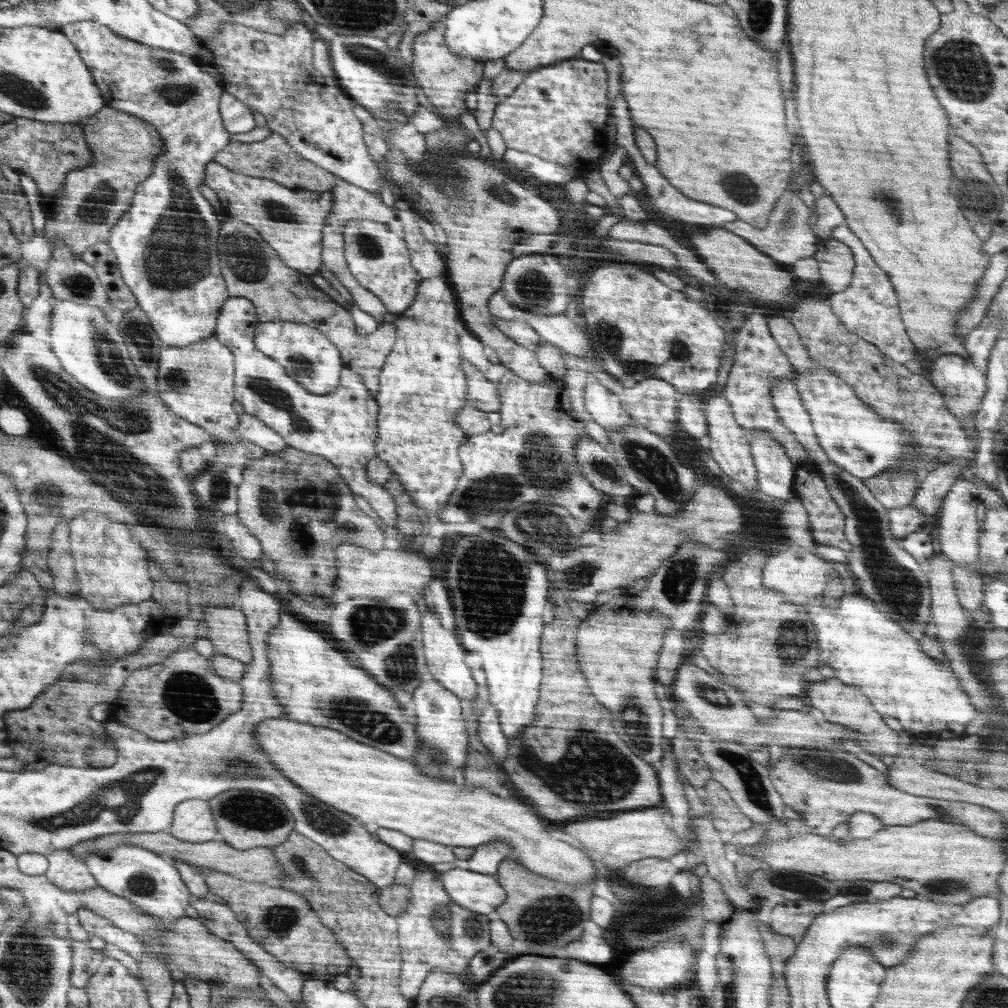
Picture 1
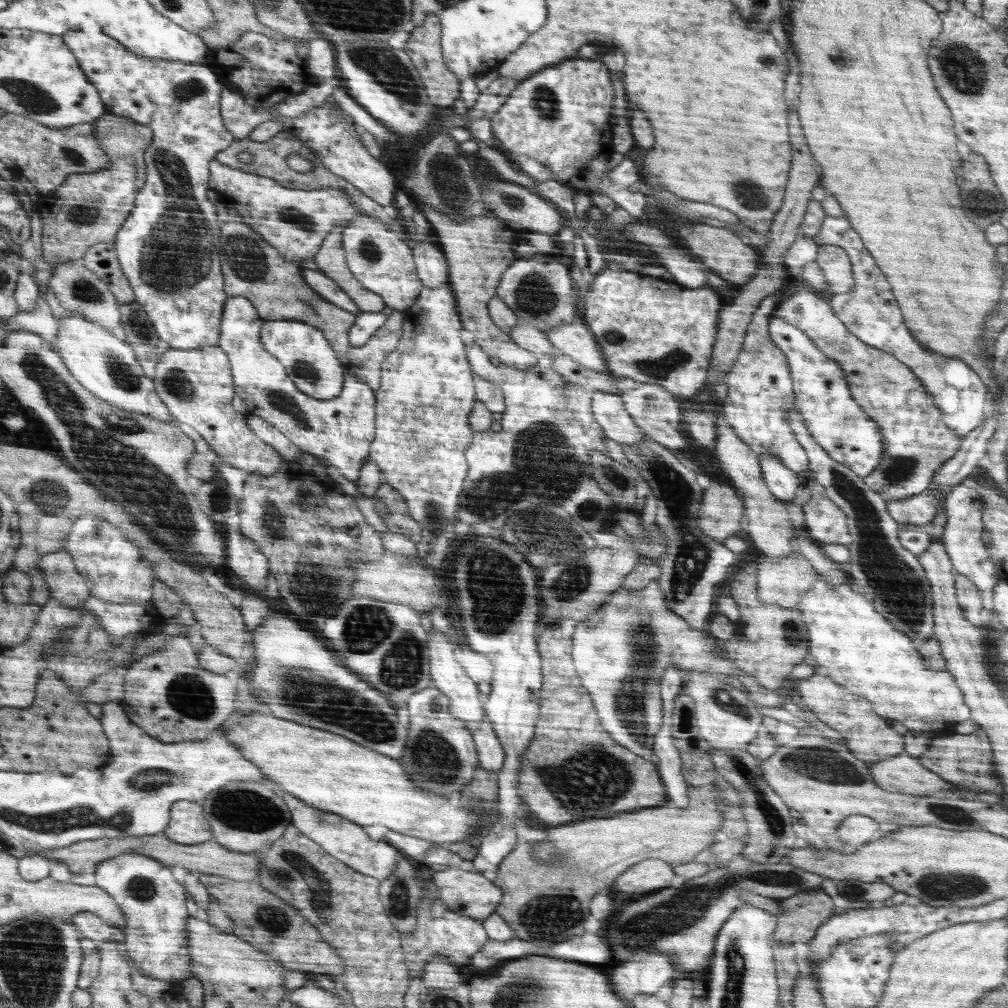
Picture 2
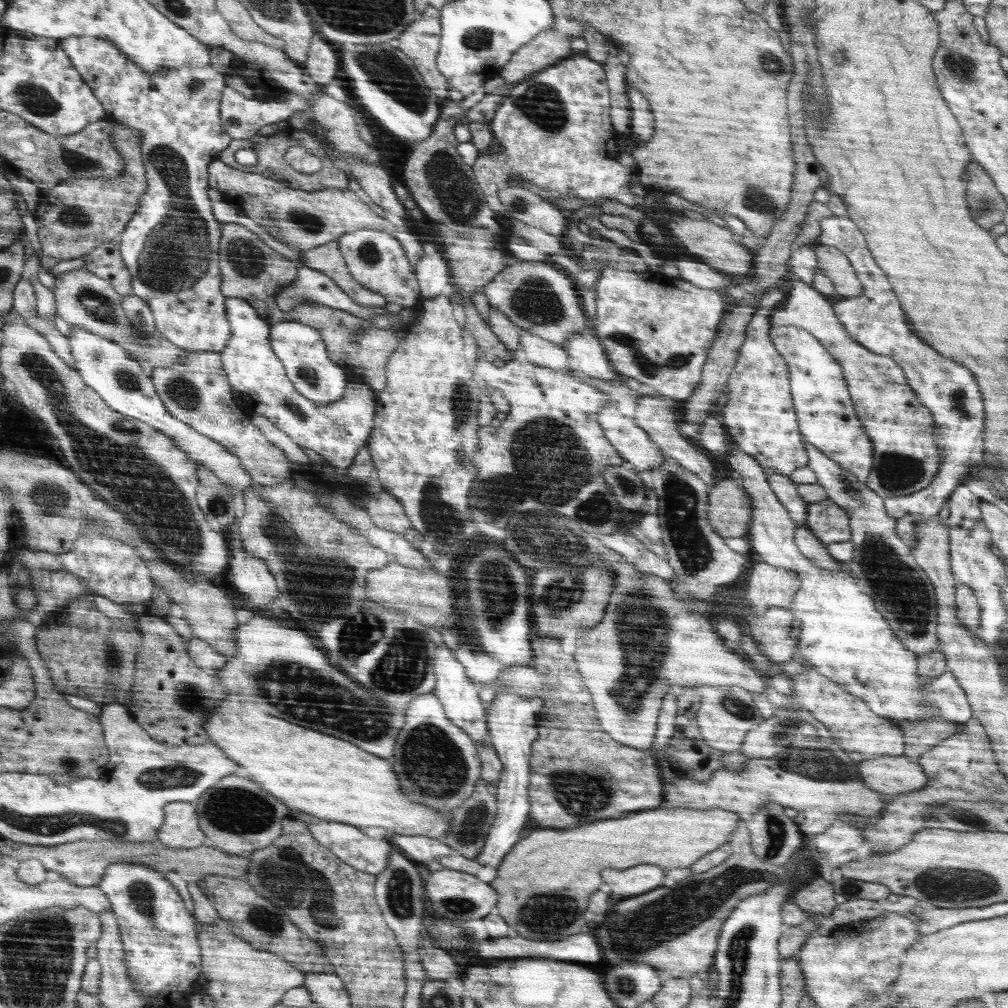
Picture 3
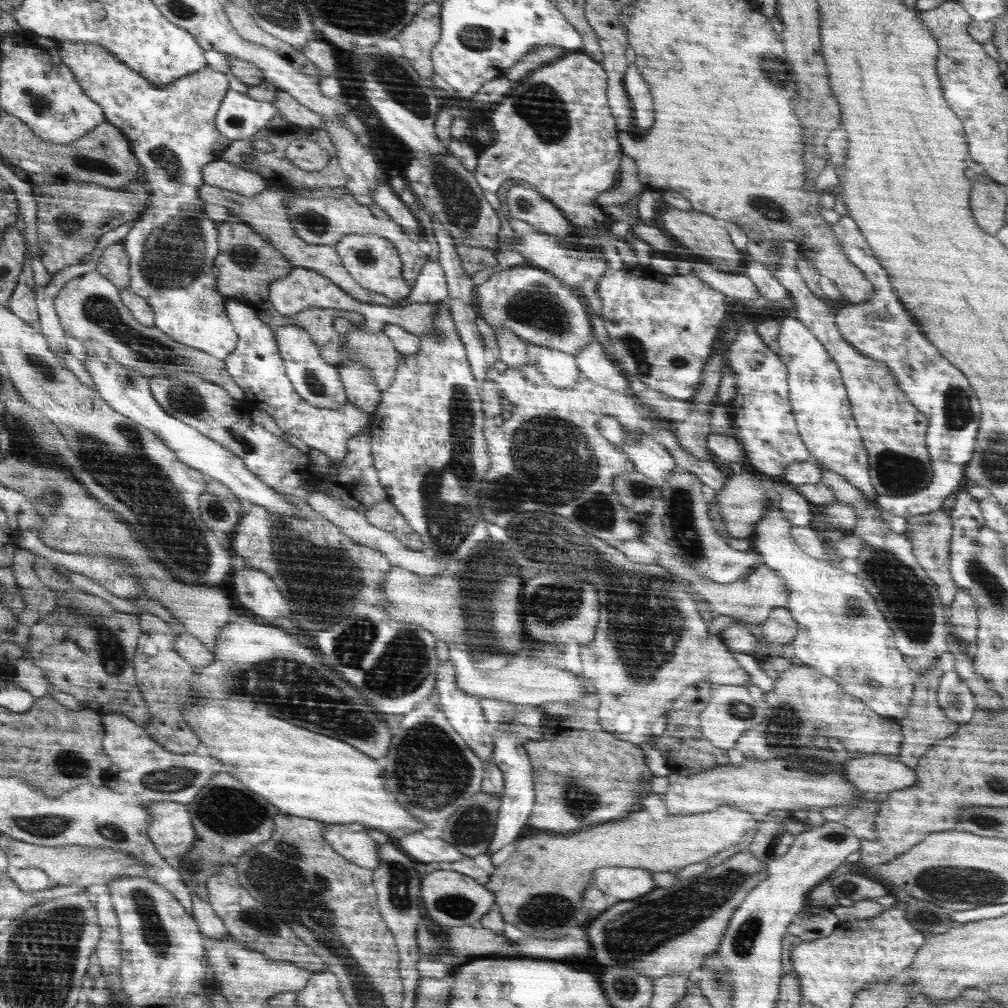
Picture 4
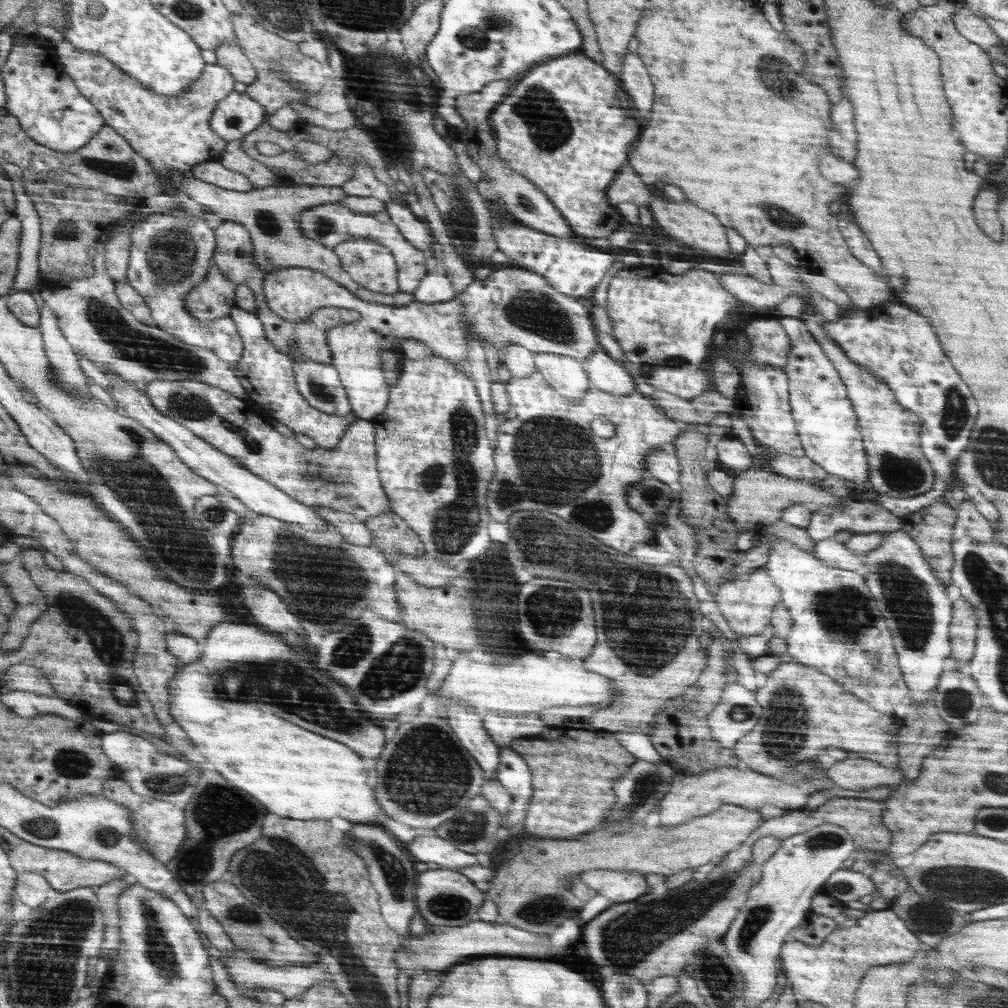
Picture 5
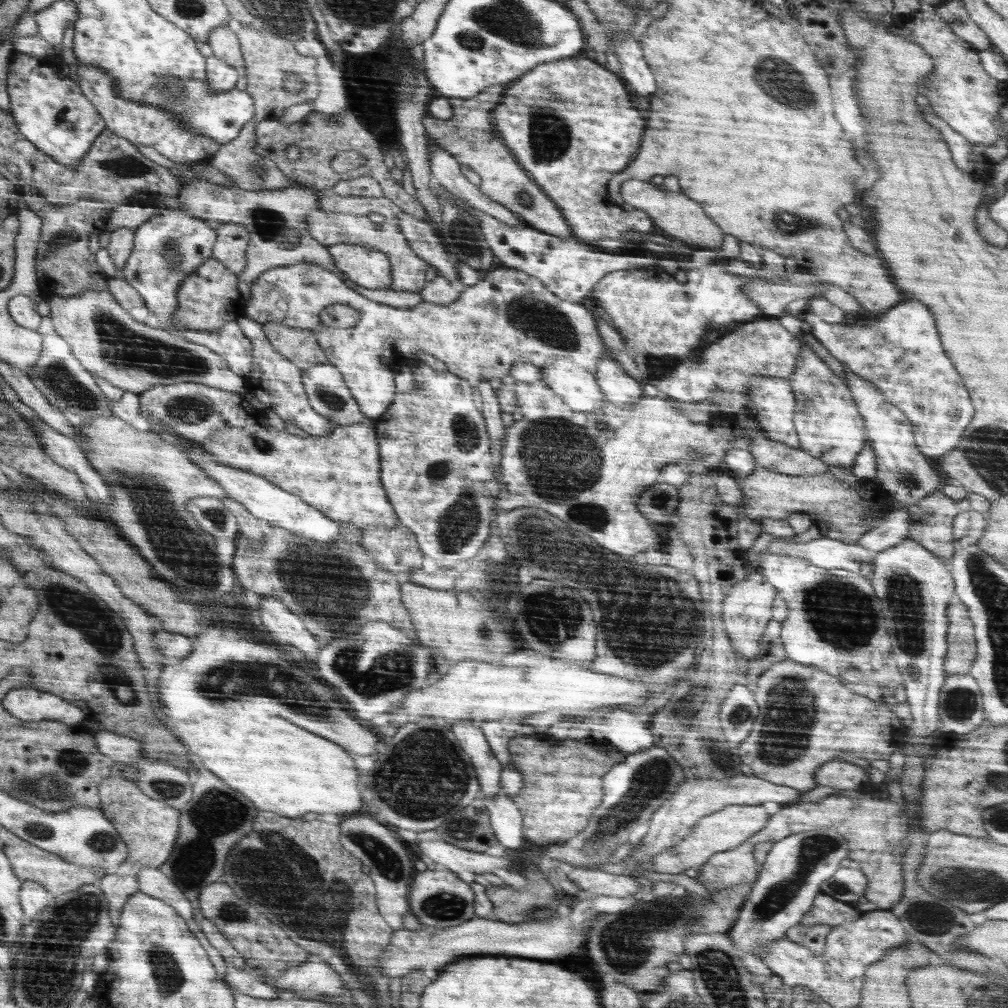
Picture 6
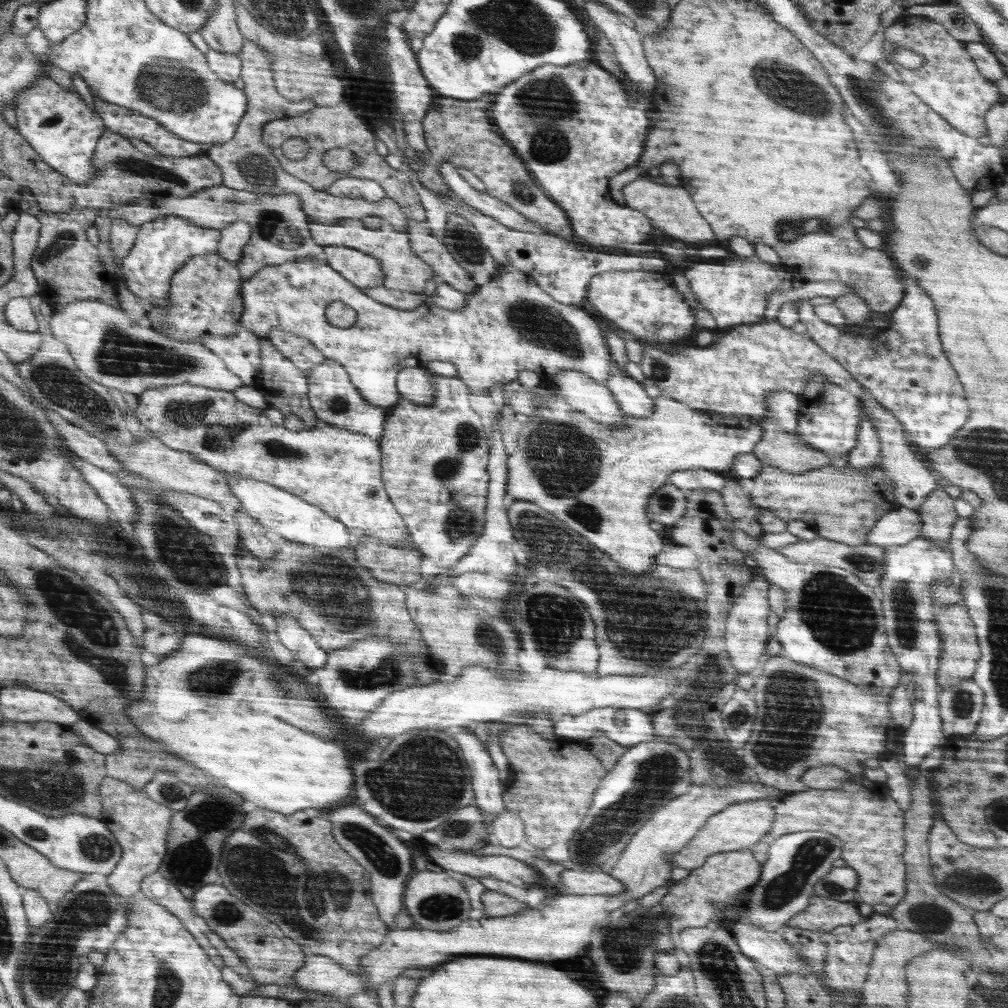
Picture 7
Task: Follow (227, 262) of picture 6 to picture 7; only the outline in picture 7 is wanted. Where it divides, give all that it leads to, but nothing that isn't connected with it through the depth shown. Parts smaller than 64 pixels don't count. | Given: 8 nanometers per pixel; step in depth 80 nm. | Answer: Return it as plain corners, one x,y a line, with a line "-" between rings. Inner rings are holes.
246,220
230,223
226,232
222,232
216,254
235,265
242,260
244,246
250,241
251,233
251,226
248,226

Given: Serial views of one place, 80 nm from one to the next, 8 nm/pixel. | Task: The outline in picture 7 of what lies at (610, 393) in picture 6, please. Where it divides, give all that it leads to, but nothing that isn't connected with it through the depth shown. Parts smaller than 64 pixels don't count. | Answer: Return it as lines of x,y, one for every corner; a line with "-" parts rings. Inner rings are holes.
617,364
611,365
611,376
604,385
614,396
624,414
630,416
648,416
655,409
655,399
651,398
644,384
630,377

